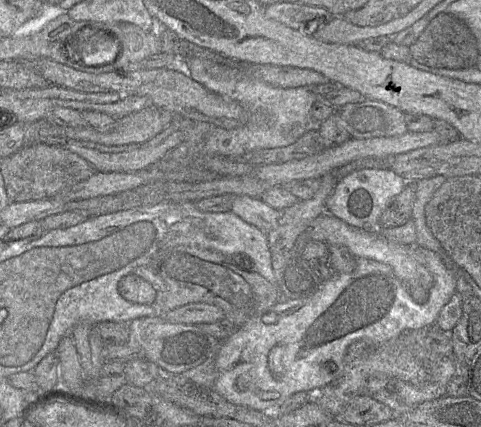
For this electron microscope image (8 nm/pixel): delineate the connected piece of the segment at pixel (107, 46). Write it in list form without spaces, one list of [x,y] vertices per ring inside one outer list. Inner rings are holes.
[[[83,29],[76,36],[79,37],[73,46],[72,58],[82,61],[86,66],[107,64],[113,61],[119,52],[118,40],[106,31]]]

